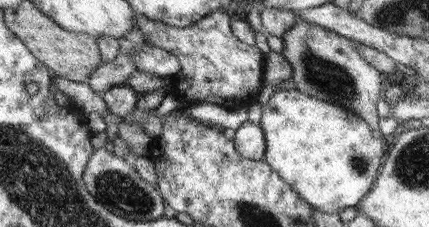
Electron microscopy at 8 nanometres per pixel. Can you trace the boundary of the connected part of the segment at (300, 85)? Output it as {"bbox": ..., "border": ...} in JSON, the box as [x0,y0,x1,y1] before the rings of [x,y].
{"bbox":[281,18,382,135],"border":[[[297,18],[296,24],[282,36],[281,54],[292,66],[292,81],[296,91],[335,104],[363,119],[375,135],[382,135],[378,127],[376,103],[382,93],[382,73],[357,50],[361,43],[346,39],[327,28]]]}

